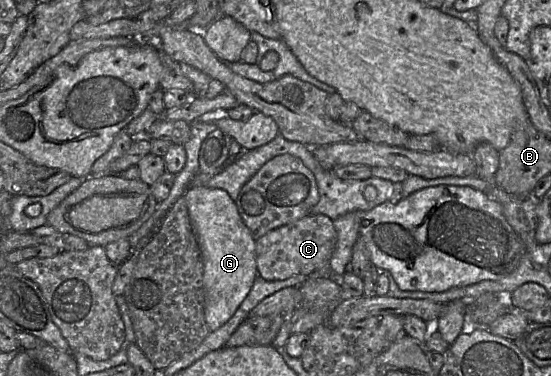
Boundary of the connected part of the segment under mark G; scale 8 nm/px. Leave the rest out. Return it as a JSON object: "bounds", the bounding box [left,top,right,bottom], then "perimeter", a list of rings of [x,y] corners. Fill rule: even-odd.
{"bounds":[184,187,258,331],"perimeter":[[[190,187],[184,198],[204,265],[204,317],[209,330],[214,331],[235,314],[258,276],[256,241],[239,215],[235,201],[225,190]]]}

